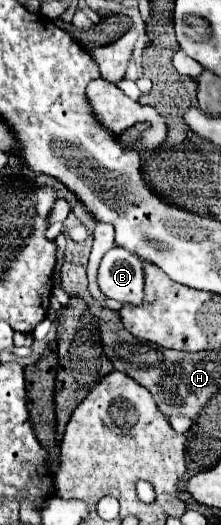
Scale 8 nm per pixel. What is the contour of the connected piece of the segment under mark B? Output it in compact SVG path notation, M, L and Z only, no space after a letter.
M113 247L105 253L99 265L99 287L101 291L119 303L143 305L145 303L145 275L137 255Z

